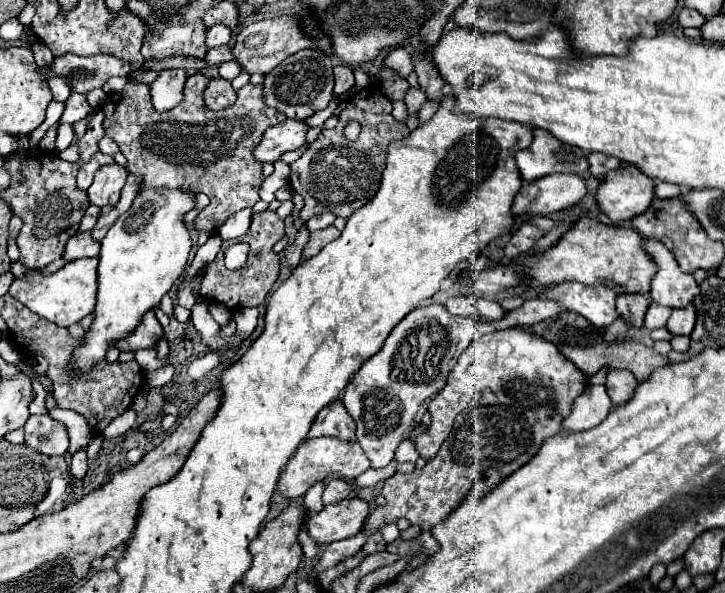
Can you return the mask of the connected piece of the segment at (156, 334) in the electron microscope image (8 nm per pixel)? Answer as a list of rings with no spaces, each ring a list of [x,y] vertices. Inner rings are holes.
[[[155,311],[145,313],[145,317],[141,317],[141,325],[137,325],[137,331],[129,333],[129,337],[117,341],[117,349],[119,351],[137,351],[137,349],[145,349],[145,347],[155,347],[155,343],[163,337],[163,327],[155,317]]]

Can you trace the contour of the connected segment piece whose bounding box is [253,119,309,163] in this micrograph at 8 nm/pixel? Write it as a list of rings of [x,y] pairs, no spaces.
[[[285,119],[275,127],[267,129],[261,143],[255,147],[255,159],[267,163],[277,161],[285,151],[299,149],[305,143],[305,133],[309,131],[305,121]]]

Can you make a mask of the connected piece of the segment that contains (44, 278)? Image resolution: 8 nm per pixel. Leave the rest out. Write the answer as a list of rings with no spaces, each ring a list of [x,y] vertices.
[[[75,259],[67,263],[63,269],[43,275],[41,271],[33,269],[25,277],[15,279],[9,293],[27,305],[31,311],[39,313],[41,317],[49,319],[59,327],[69,327],[79,323],[83,317],[91,315],[97,301],[97,263],[99,259]]]

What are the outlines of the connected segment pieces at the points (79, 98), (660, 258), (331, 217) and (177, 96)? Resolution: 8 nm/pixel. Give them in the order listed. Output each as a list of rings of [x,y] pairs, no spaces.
[[[73,93],[67,103],[65,103],[65,113],[61,117],[61,123],[69,123],[75,125],[77,121],[85,119],[91,113],[91,105],[87,103],[87,97],[83,93]]]
[[[647,237],[643,241],[643,249],[651,259],[655,259],[657,265],[657,273],[651,281],[651,291],[649,291],[651,299],[665,307],[689,305],[699,293],[699,285],[695,283],[693,275],[683,273],[675,257],[669,253],[669,249],[661,247],[659,241]]]
[[[319,213],[307,221],[307,227],[311,231],[317,231],[317,229],[325,229],[325,227],[333,225],[333,221],[335,221],[335,213]]]
[[[169,69],[159,73],[159,77],[149,85],[151,99],[157,111],[169,111],[183,99],[183,85],[187,73],[183,69]]]

